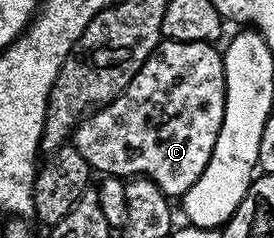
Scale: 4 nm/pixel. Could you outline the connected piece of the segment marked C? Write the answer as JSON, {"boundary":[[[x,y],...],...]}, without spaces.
{"boundary":[[[171,39],[158,47],[144,61],[144,65],[132,77],[129,85],[115,99],[91,111],[72,132],[72,146],[88,161],[99,176],[123,181],[135,177],[152,180],[167,197],[180,197],[204,173],[212,149],[216,149],[216,137],[220,137],[220,125],[224,121],[226,78],[222,51],[215,44],[200,41],[176,41]]]}

